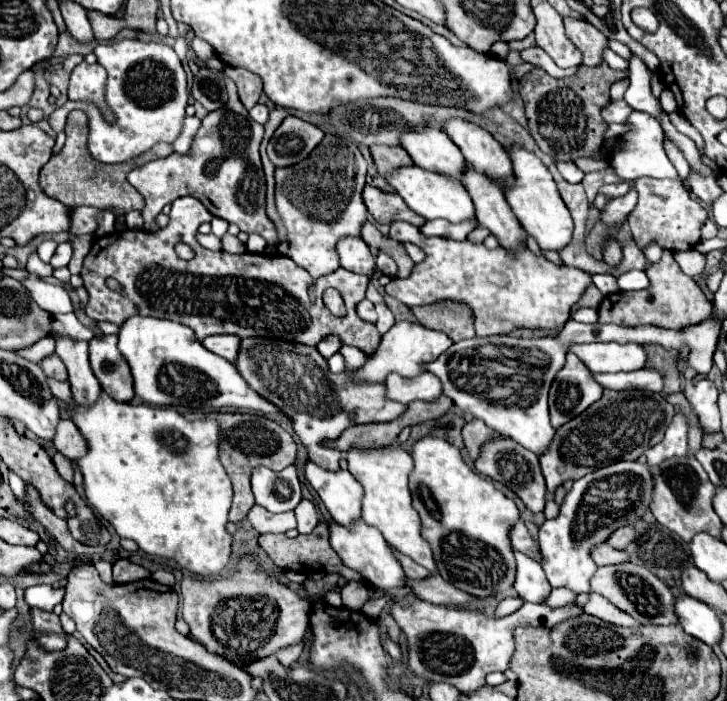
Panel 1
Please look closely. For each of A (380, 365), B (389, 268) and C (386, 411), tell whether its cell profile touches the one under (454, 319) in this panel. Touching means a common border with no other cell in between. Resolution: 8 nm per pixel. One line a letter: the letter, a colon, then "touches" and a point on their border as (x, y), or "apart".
A: touches (436, 330)
B: apart
C: apart

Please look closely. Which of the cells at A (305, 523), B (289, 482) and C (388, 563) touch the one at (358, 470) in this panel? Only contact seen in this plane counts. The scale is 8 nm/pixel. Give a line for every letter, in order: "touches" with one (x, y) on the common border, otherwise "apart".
A: apart
B: apart
C: touches (379, 532)

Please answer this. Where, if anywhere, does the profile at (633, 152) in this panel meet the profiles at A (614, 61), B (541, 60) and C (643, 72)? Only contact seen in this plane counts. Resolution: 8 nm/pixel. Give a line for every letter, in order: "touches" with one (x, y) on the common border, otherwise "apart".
A: apart
B: apart
C: touches (649, 114)

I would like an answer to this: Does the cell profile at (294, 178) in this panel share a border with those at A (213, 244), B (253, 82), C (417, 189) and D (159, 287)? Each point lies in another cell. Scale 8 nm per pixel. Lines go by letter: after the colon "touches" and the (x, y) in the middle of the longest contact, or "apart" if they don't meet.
A: apart
B: apart
C: apart
D: touches (307, 270)

